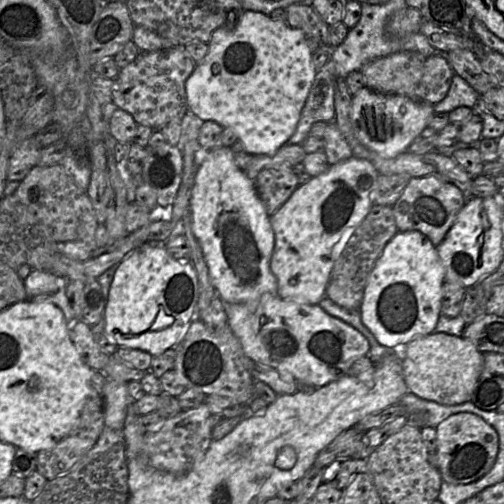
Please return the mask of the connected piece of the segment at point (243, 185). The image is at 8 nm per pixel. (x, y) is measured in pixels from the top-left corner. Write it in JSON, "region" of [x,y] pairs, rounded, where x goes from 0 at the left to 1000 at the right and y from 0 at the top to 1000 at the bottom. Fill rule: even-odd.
{"region":[[[435,290],[421,298],[405,300],[405,315],[393,329],[385,349],[385,363],[375,397],[375,421],[381,433],[383,462],[401,492],[413,528],[417,558],[427,571],[431,585],[446,601],[484,603],[512,595],[526,581],[548,583],[550,556],[536,534],[536,516],[544,494],[544,460],[536,442],[536,431],[530,427],[526,411],[510,383],[504,357],[496,355],[488,343],[466,325],[458,292]]]}

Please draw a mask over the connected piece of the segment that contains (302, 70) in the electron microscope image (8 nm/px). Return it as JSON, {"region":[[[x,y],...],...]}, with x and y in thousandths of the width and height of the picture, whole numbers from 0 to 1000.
{"region":[[[492,20],[484,22],[464,48],[444,50],[429,58],[421,65],[413,91],[409,111],[401,123],[389,131],[387,139],[367,165],[373,216],[405,242],[425,240],[442,254],[460,254],[492,306],[500,310],[542,310],[583,266],[595,238],[599,216],[629,147],[621,125],[621,105],[607,85],[607,67],[595,58],[575,54],[565,44],[540,40],[534,30]]]}

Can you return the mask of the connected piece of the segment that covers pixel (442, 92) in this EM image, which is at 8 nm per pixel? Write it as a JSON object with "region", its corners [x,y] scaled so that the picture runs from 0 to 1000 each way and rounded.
{"region":[[[869,105],[843,119],[835,159],[823,175],[823,196],[817,198],[867,206],[883,194],[903,149],[883,107]]]}

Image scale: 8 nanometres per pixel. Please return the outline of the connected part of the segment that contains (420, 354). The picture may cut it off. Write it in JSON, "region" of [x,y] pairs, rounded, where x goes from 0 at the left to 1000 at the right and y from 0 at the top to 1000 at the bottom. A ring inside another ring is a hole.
{"region":[[[869,659],[827,669],[800,688],[800,746],[825,786],[881,804],[931,796],[958,732],[958,700],[917,667]]]}

